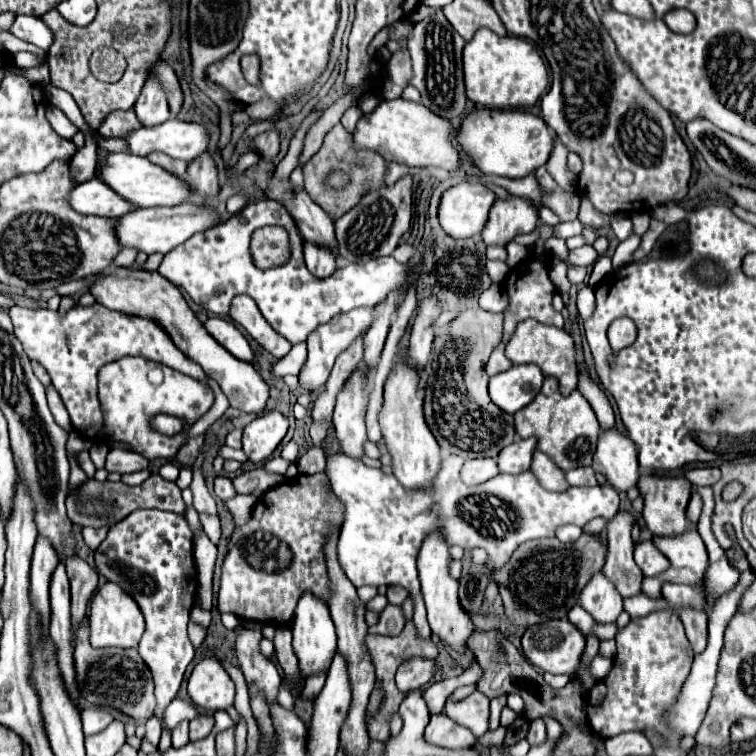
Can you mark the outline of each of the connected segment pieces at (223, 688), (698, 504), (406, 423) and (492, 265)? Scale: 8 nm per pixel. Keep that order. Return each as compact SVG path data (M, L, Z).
M204 658L192 670L188 696L198 708L210 712L226 710L234 702L234 682L216 658Z
M694 490L692 492L692 500L688 504L688 518L690 520L698 520L700 518L700 512L702 512L702 498L698 496L698 492Z
M394 364L384 386L384 408L380 412L380 426L388 452L392 454L392 470L406 490L430 490L440 472L442 456L436 438L424 422L422 400L416 396L418 376L408 364Z
M488 260L486 270L488 270L492 282L496 282L496 284L500 284L504 280L504 276L508 274L508 266L504 262L498 262L498 260Z

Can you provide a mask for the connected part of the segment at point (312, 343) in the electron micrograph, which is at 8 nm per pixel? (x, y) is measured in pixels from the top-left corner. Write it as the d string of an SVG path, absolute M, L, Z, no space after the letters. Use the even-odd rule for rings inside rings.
M364 306L364 308L354 308L352 312L334 316L328 324L316 328L316 332L312 332L312 336L308 336L308 360L300 370L300 386L306 390L316 390L320 386L326 384L330 370L334 366L334 360L340 352L344 352L356 338L360 338L362 334L366 334L374 322L374 306Z

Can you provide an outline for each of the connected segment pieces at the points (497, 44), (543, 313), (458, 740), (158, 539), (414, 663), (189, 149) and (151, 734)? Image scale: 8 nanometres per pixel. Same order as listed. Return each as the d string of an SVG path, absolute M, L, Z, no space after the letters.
M480 28L476 36L464 46L464 80L466 80L466 94L472 102L490 108L490 110L518 110L530 108L538 102L544 88L548 85L548 69L545 61L536 47L525 38L518 36L504 36L500 38L492 30Z
M540 222L540 224L538 224L538 234L540 234L540 236L538 236L538 240L534 242L534 246L540 250L538 256L532 258L532 260L528 260L528 262L524 262L524 264L518 266L518 268L512 268L510 274L508 274L508 278L506 278L506 292L508 292L510 304L508 304L508 308L504 310L504 338L502 338L502 342L496 346L496 350L492 352L492 356L490 356L488 364L486 364L488 376L500 374L500 372L506 372L508 368L512 368L512 362L510 362L510 360L506 358L506 354L504 354L504 346L506 346L506 342L510 340L510 336L512 336L512 332L514 332L514 328L516 328L516 324L518 324L520 320L536 318L538 322L552 324L552 326L556 326L556 328L562 328L562 326L564 326L562 314L554 312L554 308L552 308L552 298L554 298L554 294L556 294L558 290L556 290L556 286L552 284L552 280L550 280L550 276L548 276L550 252L546 250L546 240L548 240L548 238L554 238L556 232L554 232L554 228L552 228L550 224L542 224L542 222Z
M444 712L430 718L430 724L426 726L424 738L428 744L440 746L440 748L450 748L450 750L470 748L476 744L474 734L468 728L452 722Z
M136 510L110 528L94 556L96 568L106 576L106 580L116 582L130 592L146 618L146 632L140 640L138 652L154 676L158 702L154 716L160 720L162 730L168 730L164 724L164 710L176 698L184 672L194 658L194 646L186 634L188 616L198 590L192 550L194 536L182 514L166 510Z
M408 660L404 662L396 672L396 686L402 692L410 692L414 688L422 688L426 682L430 682L434 674L434 660Z
M170 118L160 128L138 128L122 136L126 152L136 156L148 156L150 152L164 152L172 158L180 158L190 164L208 146L208 134L200 124L180 122Z
M152 716L148 722L146 722L146 734L144 734L144 740L148 740L152 746L158 746L160 742L160 724L156 724L156 718Z

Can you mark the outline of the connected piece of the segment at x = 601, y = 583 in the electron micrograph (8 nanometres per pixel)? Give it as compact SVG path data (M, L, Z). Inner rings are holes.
M596 572L580 594L582 608L590 612L600 624L616 622L618 614L622 612L622 600L624 598L616 590L616 586L602 572Z

